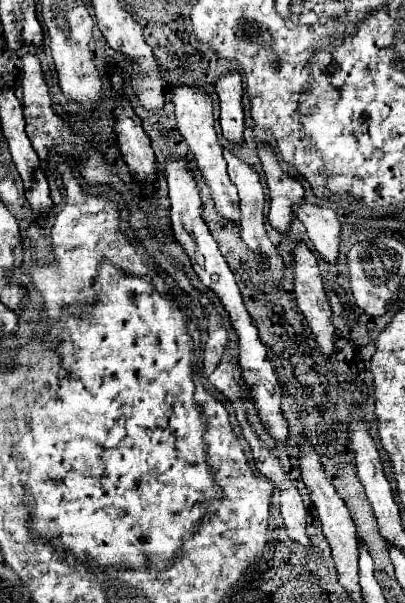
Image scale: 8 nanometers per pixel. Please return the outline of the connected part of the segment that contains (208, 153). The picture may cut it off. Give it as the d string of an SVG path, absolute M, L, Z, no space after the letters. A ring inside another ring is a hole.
M171 84L171 94L173 94L173 104L175 104L175 118L177 118L177 130L189 144L191 152L195 154L197 168L207 180L207 186L211 188L211 196L215 202L217 212L233 222L239 222L239 198L237 198L237 188L227 176L227 164L223 158L223 148L217 142L215 126L213 126L213 100L209 98L207 92L203 92L197 86L187 86L187 84Z

